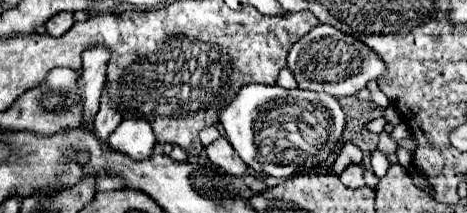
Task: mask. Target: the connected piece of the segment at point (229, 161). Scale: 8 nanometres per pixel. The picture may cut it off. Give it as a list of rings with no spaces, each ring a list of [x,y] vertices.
[[[220,137],[212,145],[208,145],[206,153],[214,165],[218,165],[220,169],[224,169],[230,175],[244,175],[248,169],[248,165],[236,155],[236,151],[232,151],[232,145],[224,137]]]

